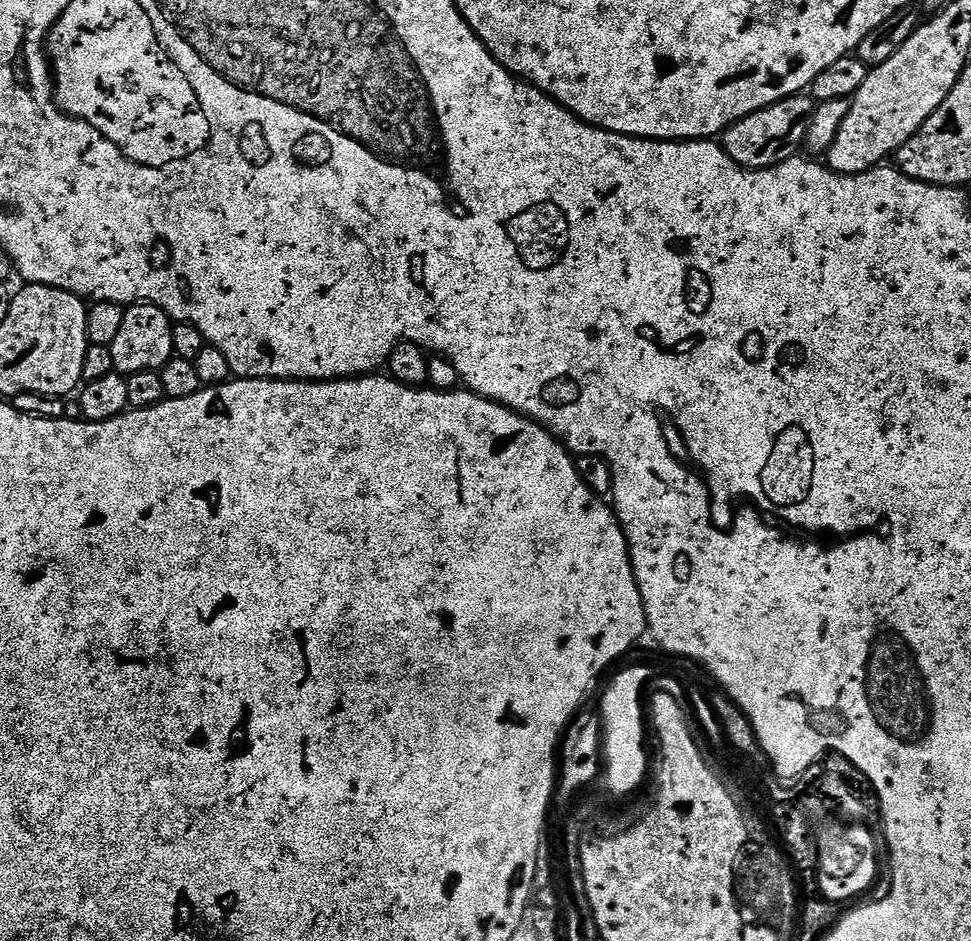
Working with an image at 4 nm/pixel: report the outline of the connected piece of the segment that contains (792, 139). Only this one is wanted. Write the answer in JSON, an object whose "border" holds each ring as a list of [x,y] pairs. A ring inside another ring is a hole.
{"border":[[[797,94],[734,122],[722,133],[724,152],[738,166],[757,170],[793,159],[801,151],[816,105],[811,95]]]}

